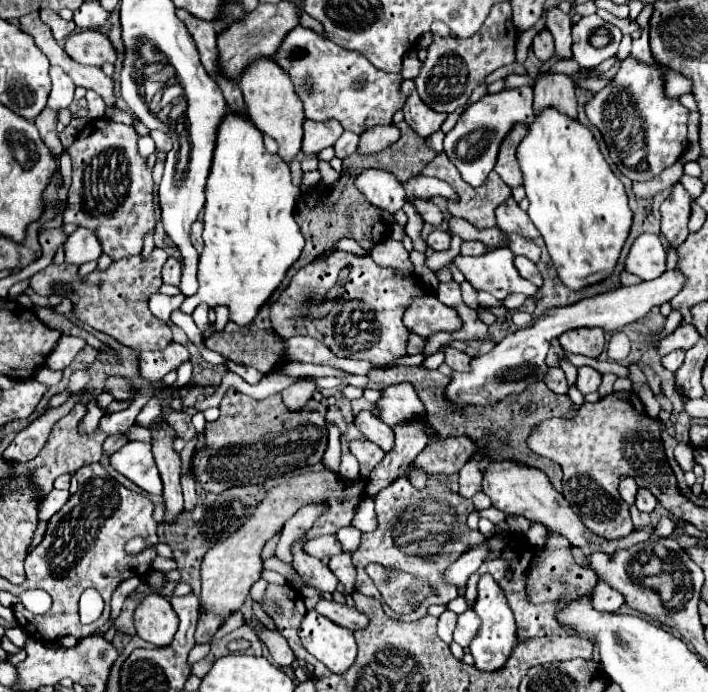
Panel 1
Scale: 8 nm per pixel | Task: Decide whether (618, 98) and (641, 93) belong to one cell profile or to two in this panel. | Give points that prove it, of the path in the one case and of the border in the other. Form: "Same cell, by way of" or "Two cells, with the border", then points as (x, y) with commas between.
Same cell, by way of (629, 99)

